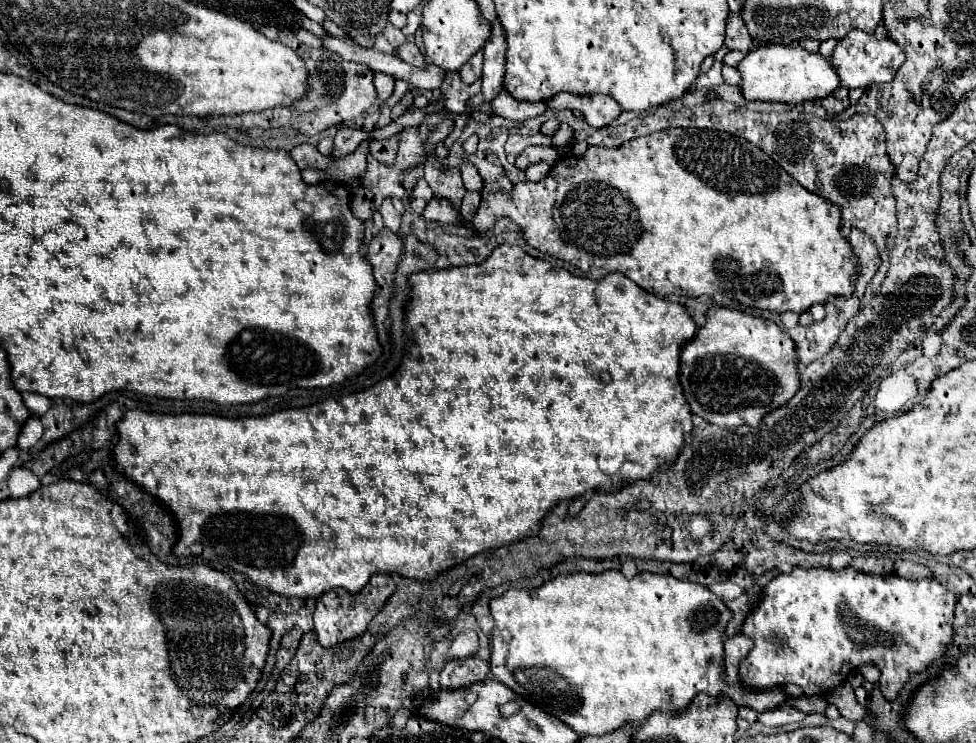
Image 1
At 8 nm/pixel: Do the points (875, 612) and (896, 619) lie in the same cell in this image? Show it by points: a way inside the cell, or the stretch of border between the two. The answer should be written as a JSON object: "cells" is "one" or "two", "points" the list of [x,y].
{"cells":"one","points":[[891,612]]}

